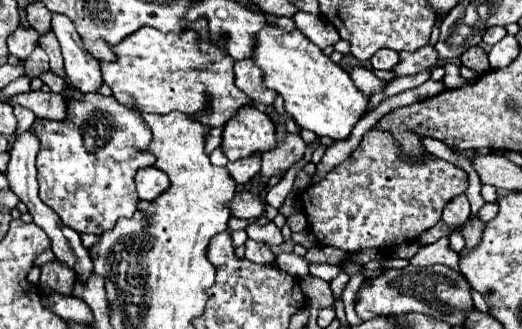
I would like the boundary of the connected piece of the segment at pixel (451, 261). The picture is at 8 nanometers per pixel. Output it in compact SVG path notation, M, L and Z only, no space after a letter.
M437 240L435 244L423 246L409 262L413 266L433 266L433 264L445 264L449 268L457 268L459 254L449 250L449 240Z

